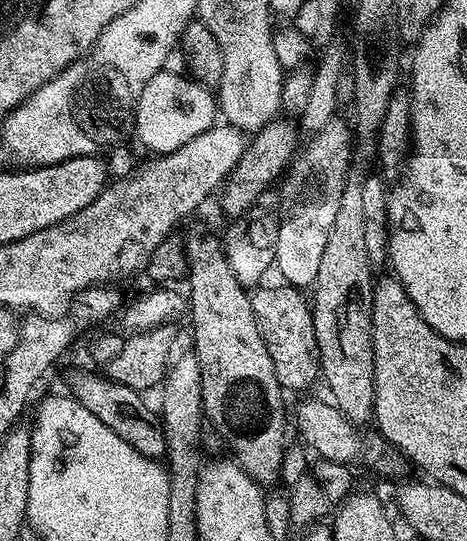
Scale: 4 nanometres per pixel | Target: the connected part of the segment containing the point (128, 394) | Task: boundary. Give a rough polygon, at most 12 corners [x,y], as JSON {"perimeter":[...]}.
{"perimeter":[[76,374],[70,394],[140,454],[165,457],[141,391]]}

